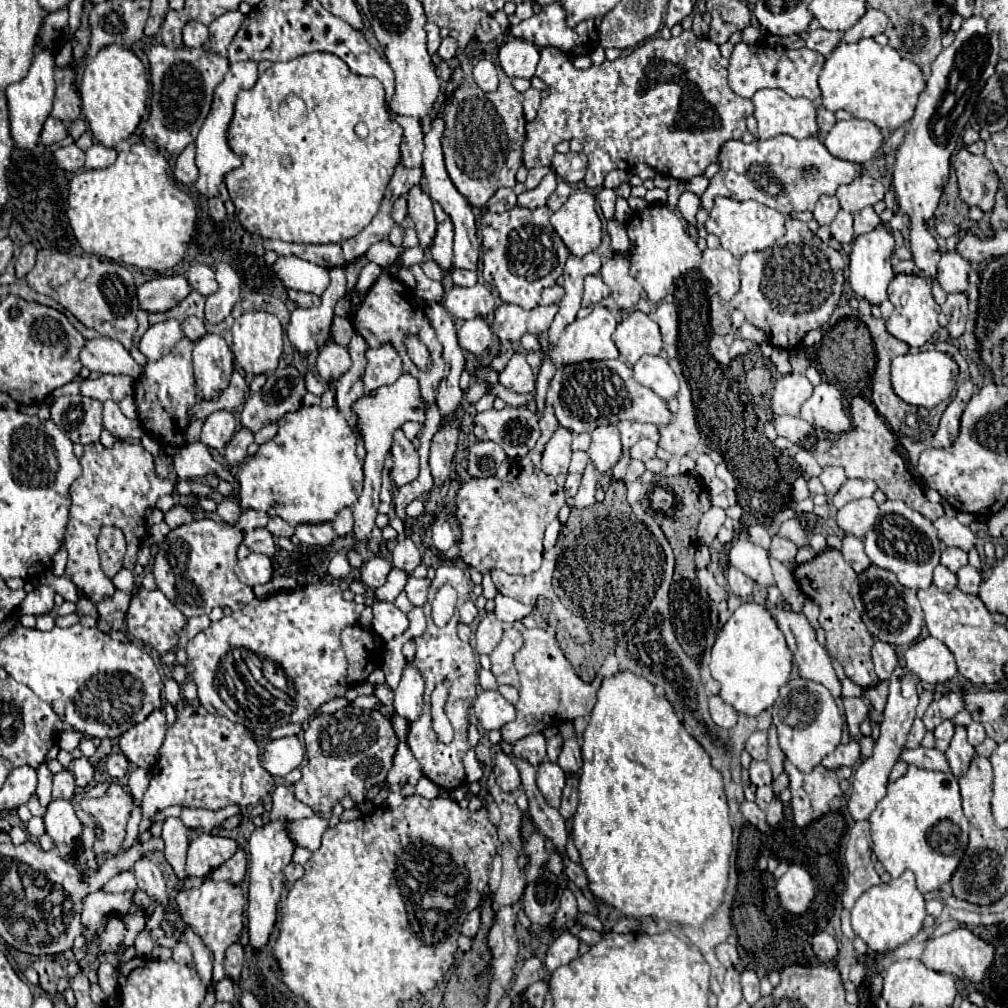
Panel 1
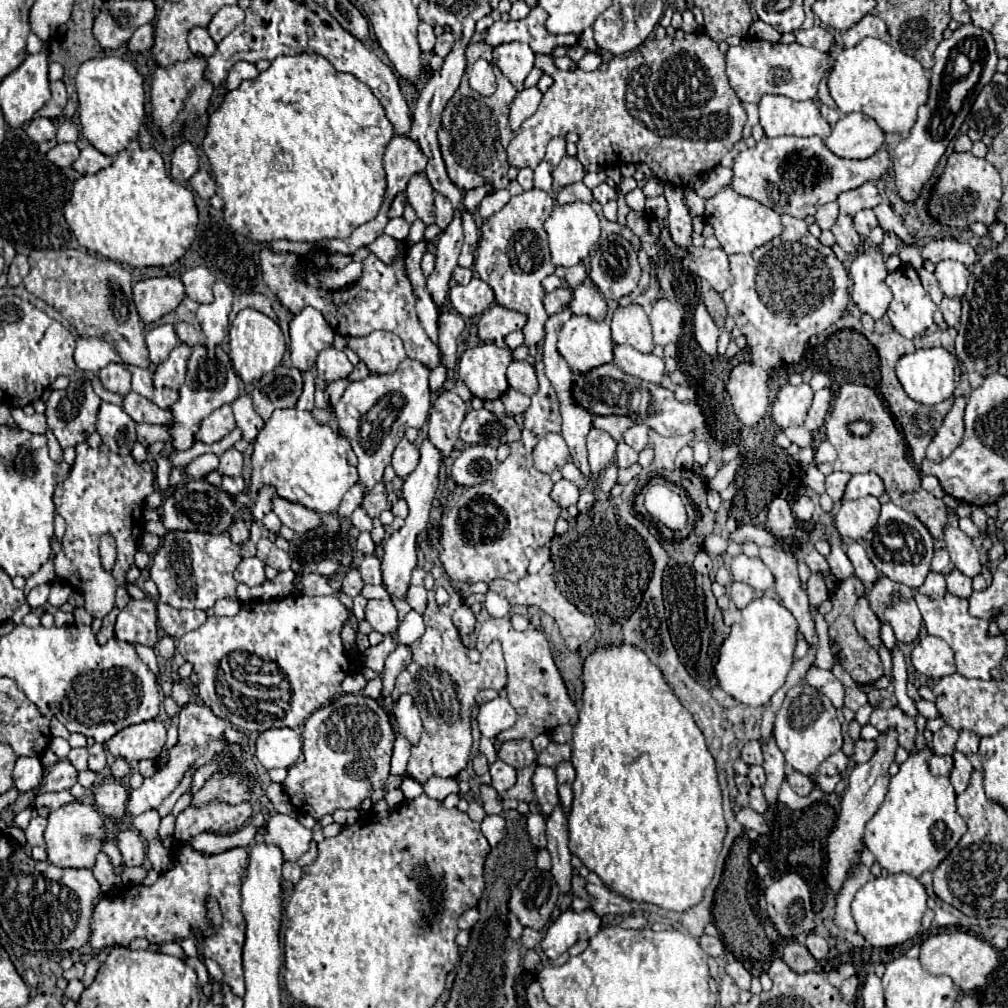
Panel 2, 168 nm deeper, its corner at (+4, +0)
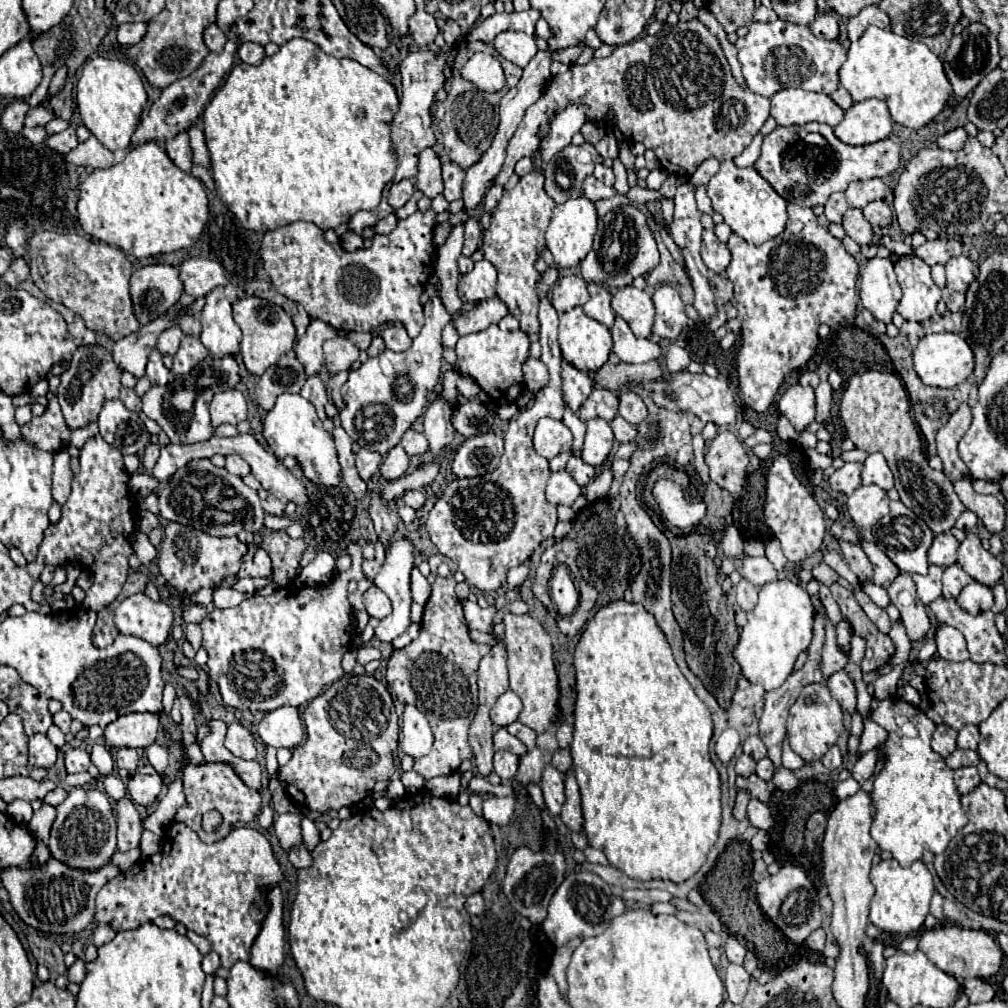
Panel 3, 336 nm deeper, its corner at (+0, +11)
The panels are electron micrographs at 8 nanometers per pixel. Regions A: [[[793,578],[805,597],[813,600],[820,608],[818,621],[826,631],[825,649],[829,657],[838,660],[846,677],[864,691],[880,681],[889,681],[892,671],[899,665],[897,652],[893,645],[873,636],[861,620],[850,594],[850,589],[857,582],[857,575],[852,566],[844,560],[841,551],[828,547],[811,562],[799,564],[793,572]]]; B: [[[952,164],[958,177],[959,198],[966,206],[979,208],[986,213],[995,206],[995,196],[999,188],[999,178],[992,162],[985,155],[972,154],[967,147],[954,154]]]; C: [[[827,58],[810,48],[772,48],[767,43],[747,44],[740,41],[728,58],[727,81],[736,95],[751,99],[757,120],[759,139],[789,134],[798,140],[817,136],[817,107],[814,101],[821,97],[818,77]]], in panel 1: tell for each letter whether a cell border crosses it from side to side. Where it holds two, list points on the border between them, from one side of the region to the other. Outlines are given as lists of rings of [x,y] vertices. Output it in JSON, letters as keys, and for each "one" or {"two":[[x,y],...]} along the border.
{"A":{"two":[[872,635],[870,655],[874,671],[880,680]]},"B":"one","C":{"two":[[750,98],[759,89],[778,88],[783,89],[793,97],[800,96],[813,101]]}}

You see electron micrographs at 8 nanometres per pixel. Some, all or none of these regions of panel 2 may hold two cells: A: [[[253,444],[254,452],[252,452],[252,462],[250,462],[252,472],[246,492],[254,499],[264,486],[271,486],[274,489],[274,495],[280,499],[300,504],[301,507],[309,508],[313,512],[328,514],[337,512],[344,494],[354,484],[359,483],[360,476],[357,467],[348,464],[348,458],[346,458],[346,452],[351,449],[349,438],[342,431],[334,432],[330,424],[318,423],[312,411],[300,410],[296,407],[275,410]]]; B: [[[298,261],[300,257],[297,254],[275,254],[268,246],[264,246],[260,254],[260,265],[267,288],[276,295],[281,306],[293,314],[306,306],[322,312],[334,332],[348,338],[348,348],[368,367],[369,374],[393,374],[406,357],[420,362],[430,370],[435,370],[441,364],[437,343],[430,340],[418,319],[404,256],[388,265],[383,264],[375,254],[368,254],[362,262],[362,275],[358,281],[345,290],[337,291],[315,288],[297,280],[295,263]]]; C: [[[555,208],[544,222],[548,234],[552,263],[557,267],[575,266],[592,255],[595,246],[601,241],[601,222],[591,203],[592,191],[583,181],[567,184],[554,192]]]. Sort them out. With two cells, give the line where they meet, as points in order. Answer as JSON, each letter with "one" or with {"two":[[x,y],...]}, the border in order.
{"A":"one","B":{"two":[[348,338],[366,335],[377,329],[392,331],[400,338],[407,356]]},"C":{"two":[[590,203],[577,200],[556,204]]}}

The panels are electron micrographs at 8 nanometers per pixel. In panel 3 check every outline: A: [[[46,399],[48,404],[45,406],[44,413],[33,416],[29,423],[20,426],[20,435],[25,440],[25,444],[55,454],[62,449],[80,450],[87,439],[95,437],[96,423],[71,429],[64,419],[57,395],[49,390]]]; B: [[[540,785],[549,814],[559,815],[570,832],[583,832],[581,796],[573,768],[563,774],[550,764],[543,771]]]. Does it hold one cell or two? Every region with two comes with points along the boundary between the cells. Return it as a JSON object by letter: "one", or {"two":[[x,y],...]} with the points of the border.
{"A":"one","B":{"two":[[565,774],[565,801],[560,809],[560,815]]}}

